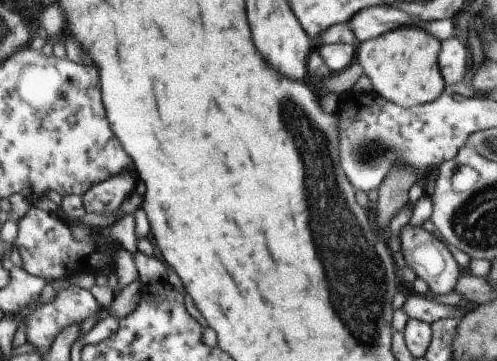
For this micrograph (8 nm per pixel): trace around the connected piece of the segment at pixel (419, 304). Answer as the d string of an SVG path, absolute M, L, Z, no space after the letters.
M410 291L401 309L409 319L418 319L431 325L434 321L443 318L453 319L458 323L467 313L475 311L477 304L463 299L455 305L438 304L429 295L420 295Z

